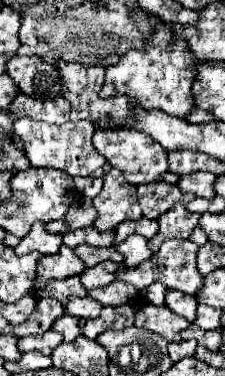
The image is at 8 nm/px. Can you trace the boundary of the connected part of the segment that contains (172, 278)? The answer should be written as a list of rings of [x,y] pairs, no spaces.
[[[168,239],[160,247],[160,251],[154,253],[148,261],[144,261],[136,269],[124,267],[124,269],[120,269],[116,273],[116,277],[122,279],[122,281],[126,281],[126,283],[130,283],[130,285],[134,285],[138,291],[144,291],[154,281],[160,281],[168,289],[178,289],[178,291],[184,291],[184,293],[196,293],[196,289],[202,287],[202,275],[196,269],[196,251],[198,251],[198,245],[194,245],[192,241]]]

